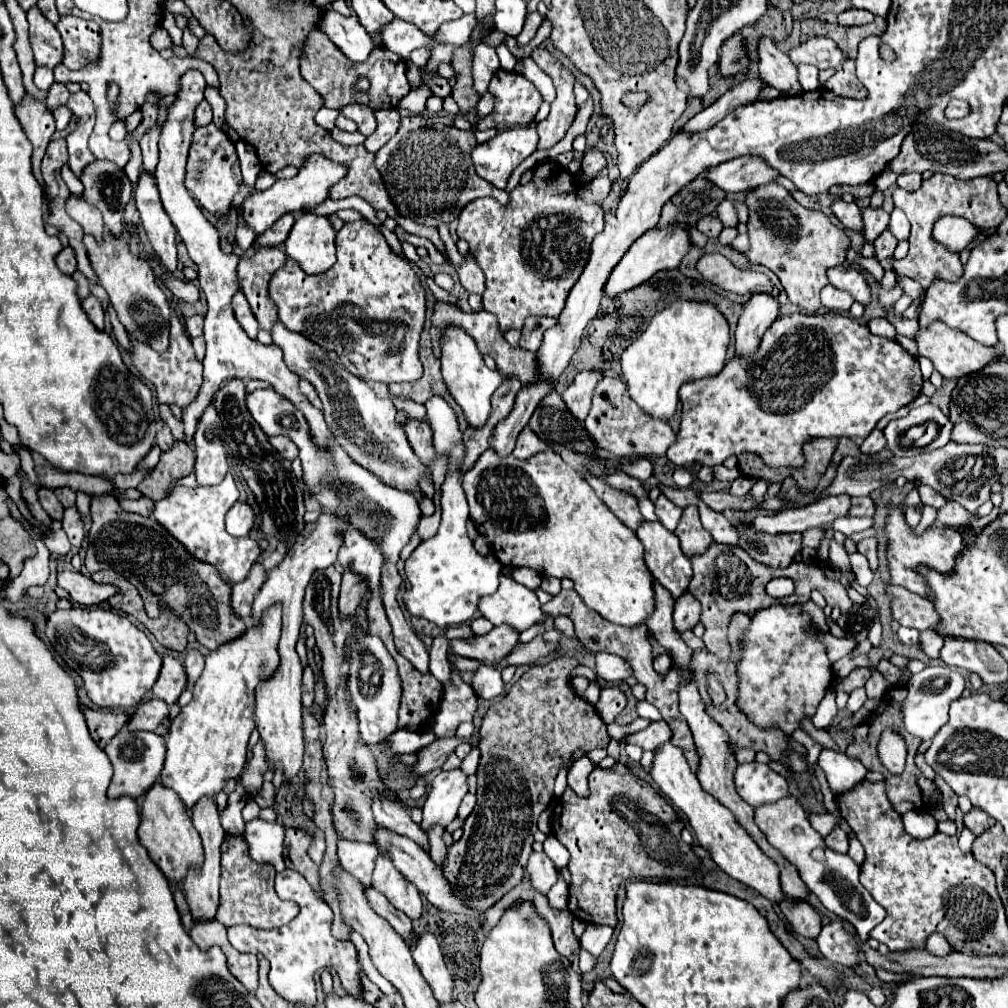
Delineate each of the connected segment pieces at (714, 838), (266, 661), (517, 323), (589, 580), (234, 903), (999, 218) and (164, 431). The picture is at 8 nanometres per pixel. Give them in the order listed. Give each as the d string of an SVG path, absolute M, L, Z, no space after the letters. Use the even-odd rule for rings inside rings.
M661 744L655 754L655 760L653 760L651 778L659 784L661 792L687 816L687 820L695 832L695 838L711 854L711 860L727 876L753 888L755 892L765 896L771 904L779 904L785 900L785 894L783 894L781 882L779 882L779 866L757 848L753 838L749 838L749 834L741 826L737 826L733 814L701 788L701 784L697 782L697 776L691 772L681 748Z
M281 604L271 606L271 610L265 612L257 624L247 628L241 638L225 642L223 646L207 654L205 670L193 688L193 700L179 712L179 716L171 724L167 736L167 758L161 772L163 786L173 788L187 808L193 808L193 804L203 794L213 798L229 778L237 778L237 774L243 770L247 756L247 742L251 732L255 730L255 690L263 680L271 678L271 674L279 666L279 652L277 652L279 636L281 636Z
M557 160L539 162L533 180L525 186L519 184L511 192L511 202L507 206L499 204L495 198L477 198L469 202L461 210L457 236L469 242L469 250L485 274L483 310L493 312L499 318L503 332L509 328L521 328L527 316L559 316L573 282L577 282L585 268L589 242L603 230L603 226L603 208L579 198L579 186L569 170Z
M485 450L475 466L463 474L463 490L477 532L489 540L503 566L527 566L543 576L573 580L575 592L581 596L585 606L619 626L641 626L655 610L655 578L645 566L641 540L619 518L615 518L585 478L563 462L557 452L545 450L521 462L513 456L501 458L493 450Z
M227 834L221 844L221 900L217 920L225 926L249 924L255 928L277 928L297 916L297 904L279 900L273 888L275 868L255 864L249 858L243 836Z
M933 174L929 180L923 180L923 186L917 192L905 192L897 188L893 192L893 200L895 200L895 206L899 206L911 222L909 254L893 262L893 270L917 280L923 288L927 288L935 278L953 282L961 278L964 271L959 254L945 250L945 246L941 246L933 238L933 226L939 218L959 216L973 222L973 226L977 226L979 230L987 230L987 228L999 226L1007 216L1007 208L1001 206L1001 200L997 198L997 182L991 176L959 180L949 174Z
M163 426L159 432L157 432L157 446L161 448L161 452L167 452L171 446L173 446L173 436L171 436L171 430L167 426Z

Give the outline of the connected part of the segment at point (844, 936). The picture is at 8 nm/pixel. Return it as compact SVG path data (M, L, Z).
M829 922L827 926L823 926L817 944L821 954L831 964L841 964L853 970L861 964L861 948L857 944L857 938L849 934L841 922Z

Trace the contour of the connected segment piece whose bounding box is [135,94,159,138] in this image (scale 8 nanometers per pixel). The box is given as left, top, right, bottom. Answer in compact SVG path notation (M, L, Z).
M149 94L145 106L141 106L141 112L143 112L143 122L135 130L135 138L141 138L145 134L145 130L155 124L157 112L159 112L159 98L157 98L157 94Z

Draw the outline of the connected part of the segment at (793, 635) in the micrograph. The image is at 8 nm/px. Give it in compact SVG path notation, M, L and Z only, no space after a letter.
M771 604L751 616L749 628L739 636L741 660L737 662L737 708L763 728L781 728L791 736L803 718L813 718L819 702L835 684L827 648L819 640L821 628L801 610L801 604Z

